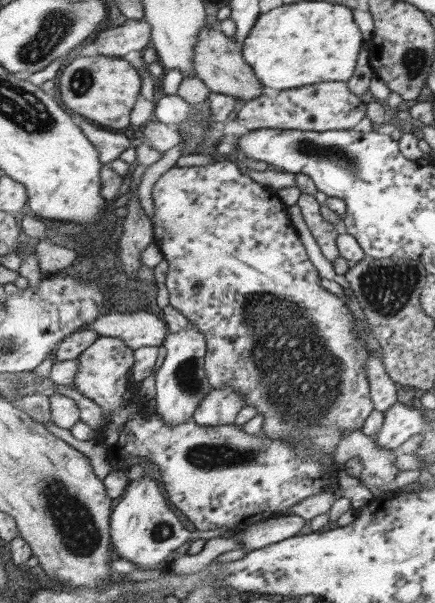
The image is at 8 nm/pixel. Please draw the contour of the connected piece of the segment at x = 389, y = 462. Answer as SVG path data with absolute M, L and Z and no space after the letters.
M360 429L346 435L335 452L335 460L342 465L352 458L359 458L363 464L360 480L371 486L373 497L387 495L382 491L382 486L394 484L396 477L401 473L396 468L396 455L393 450L383 449L376 436L366 436Z

